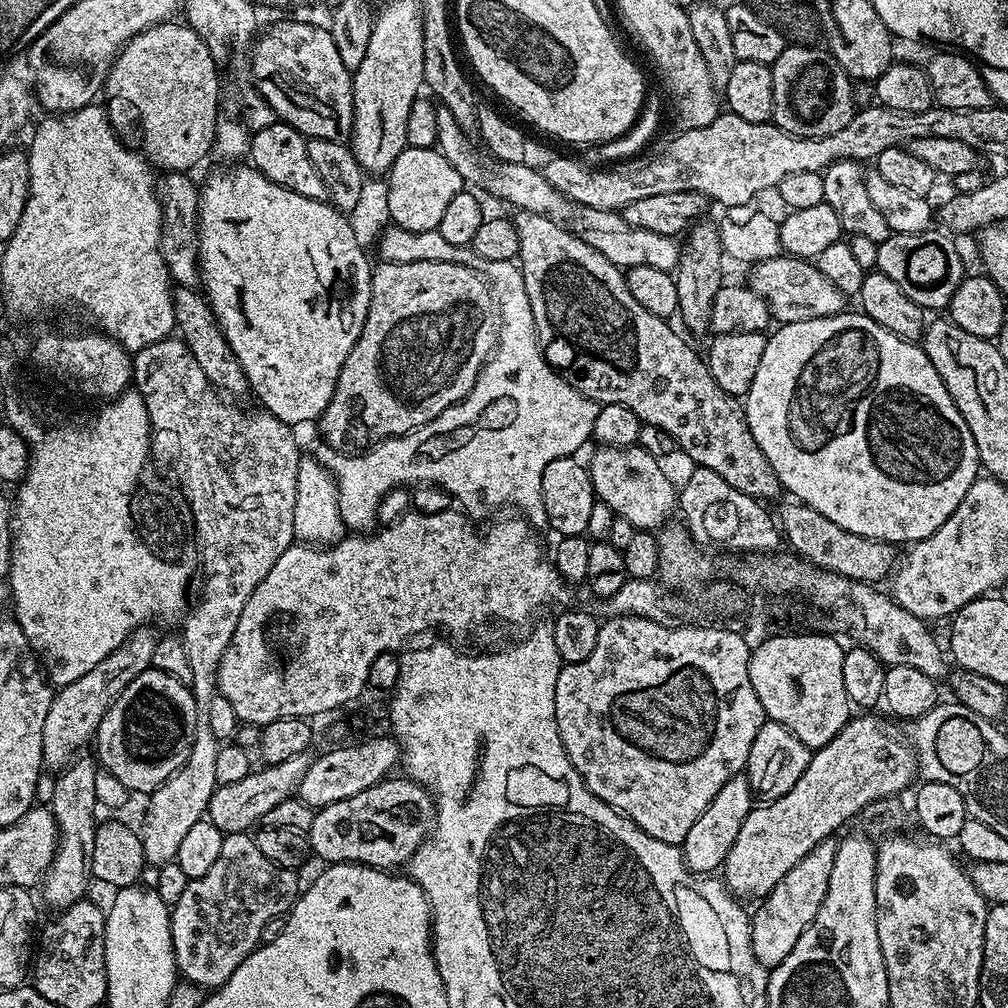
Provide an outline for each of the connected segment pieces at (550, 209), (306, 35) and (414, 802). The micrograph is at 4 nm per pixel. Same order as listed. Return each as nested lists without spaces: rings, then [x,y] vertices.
[[[442,106],[437,109],[437,114],[438,150],[466,184],[478,184],[490,195],[510,202],[515,209],[533,212],[536,215],[549,215],[552,221],[558,222],[564,229],[570,230],[576,237],[586,241],[587,236],[584,236],[584,223],[582,222],[586,206],[561,196],[553,187],[549,186],[544,174],[538,168],[530,167],[529,163],[494,162],[492,166],[486,164],[470,140],[471,135],[461,127],[450,110],[446,110]]]
[[[284,24],[281,28],[270,29],[264,37],[262,36],[255,41],[250,52],[250,80],[262,94],[262,98],[270,102],[277,117],[283,123],[296,128],[305,138],[347,141],[352,134],[354,118],[352,73],[342,64],[331,31],[327,27],[319,28],[316,24]]]
[[[385,778],[379,780],[374,786],[370,786],[366,790],[362,790],[362,794],[354,794],[354,798],[342,798],[340,802],[331,803],[330,806],[322,807],[315,811],[314,821],[312,821],[310,830],[306,833],[311,843],[312,853],[319,860],[324,860],[326,864],[369,864],[372,868],[383,868],[385,870],[396,870],[399,866],[407,865],[412,859],[412,855],[418,850],[418,846],[422,846],[422,842],[427,838],[429,832],[432,831],[436,822],[436,802],[431,792],[423,788],[421,784],[414,780],[401,778],[401,780],[392,780],[393,778]]]

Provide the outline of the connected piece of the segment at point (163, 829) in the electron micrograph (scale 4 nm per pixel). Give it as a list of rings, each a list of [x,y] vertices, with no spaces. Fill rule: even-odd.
[[[169,338],[162,342],[154,342],[154,346],[146,346],[141,352],[135,353],[132,362],[132,379],[134,381],[135,391],[140,393],[140,396],[146,402],[146,410],[148,411],[148,420],[157,433],[171,433],[175,443],[174,448],[180,451],[180,480],[182,485],[183,496],[187,501],[190,509],[191,523],[196,523],[196,544],[200,547],[199,563],[204,568],[204,589],[200,592],[200,600],[191,605],[187,614],[183,617],[184,628],[182,630],[182,640],[184,642],[184,650],[186,652],[186,660],[190,670],[189,687],[192,690],[192,696],[195,698],[196,722],[194,734],[194,746],[191,747],[190,758],[186,760],[182,767],[158,787],[148,797],[148,804],[142,818],[142,824],[138,826],[141,840],[143,842],[143,856],[145,863],[152,868],[157,868],[162,865],[170,864],[175,861],[177,856],[179,843],[182,842],[184,835],[194,826],[195,822],[205,817],[207,806],[210,798],[213,796],[213,791],[217,788],[215,777],[215,759],[220,749],[220,742],[214,738],[210,727],[210,707],[218,694],[216,686],[217,666],[221,662],[222,654],[225,653],[226,646],[229,645],[230,639],[233,637],[234,630],[237,629],[240,621],[242,609],[246,606],[246,602],[250,600],[250,596],[254,594],[254,590],[258,586],[258,582],[262,582],[262,578],[266,578],[266,574],[270,574],[270,566],[274,566],[274,562],[278,562],[278,558],[282,558],[282,554],[296,540],[294,534],[294,494],[298,494],[298,466],[302,459],[300,453],[300,444],[296,441],[293,425],[282,422],[277,416],[272,416],[263,410],[257,412],[243,412],[240,408],[235,408],[235,403],[229,402],[221,393],[213,388],[212,383],[206,378],[206,374],[202,374],[202,366],[198,366],[198,361],[194,358],[194,354],[190,354],[190,350],[184,345],[183,340],[179,338]]]

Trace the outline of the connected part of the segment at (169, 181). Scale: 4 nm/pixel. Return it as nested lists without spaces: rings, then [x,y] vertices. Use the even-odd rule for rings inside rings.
[[[164,172],[158,180],[162,230],[160,253],[173,285],[193,288],[200,284],[200,188],[187,172]]]

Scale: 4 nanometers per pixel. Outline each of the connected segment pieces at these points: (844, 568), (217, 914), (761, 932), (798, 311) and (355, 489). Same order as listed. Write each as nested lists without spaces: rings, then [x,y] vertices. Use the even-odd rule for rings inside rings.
[[[791,502],[784,504],[778,512],[778,527],[786,544],[793,548],[801,561],[807,562],[823,572],[833,572],[844,576],[847,580],[861,582],[877,582],[893,571],[898,560],[898,552],[893,545],[884,540],[862,538],[862,534],[850,534],[850,530],[842,530],[842,526],[830,522],[826,514],[818,514],[808,504]]]
[[[230,832],[225,835],[222,842],[222,854],[218,854],[214,866],[210,866],[210,870],[206,870],[206,874],[202,874],[202,878],[194,878],[188,881],[186,891],[182,893],[182,898],[178,898],[176,904],[171,905],[172,913],[172,941],[174,942],[174,958],[176,959],[176,971],[187,983],[196,985],[201,990],[219,990],[225,982],[230,978],[230,974],[234,974],[234,970],[238,970],[238,966],[242,966],[242,962],[251,954],[251,952],[261,943],[260,935],[265,929],[266,924],[271,919],[285,915],[295,904],[298,893],[301,891],[302,884],[296,881],[297,873],[290,868],[283,868],[274,862],[270,862],[270,858],[266,858],[266,854],[262,854],[262,850],[258,850],[255,839],[248,832]]]
[[[829,838],[818,842],[790,874],[774,886],[767,896],[759,901],[760,909],[751,913],[752,922],[752,949],[754,954],[765,966],[775,966],[780,964],[794,950],[794,945],[798,943],[798,938],[814,922],[818,910],[822,906],[822,898],[826,898],[826,890],[830,886],[830,870],[834,870],[834,858],[836,857],[835,839]]]
[[[781,254],[761,261],[760,264],[755,265],[754,272],[756,277],[750,280],[750,287],[766,301],[772,312],[773,321],[780,324],[793,324],[814,318],[837,316],[839,312],[845,311],[844,292],[838,290],[838,286],[834,286],[834,282],[830,282],[830,278],[826,278],[813,261]]]
[[[486,260],[482,264],[482,272],[488,281],[488,287],[492,289],[494,303],[498,309],[498,339],[496,341],[496,351],[492,353],[492,357],[484,363],[484,368],[478,374],[478,378],[474,382],[474,386],[468,392],[464,399],[460,400],[454,406],[450,406],[446,410],[442,410],[442,414],[438,414],[438,418],[434,418],[429,424],[423,424],[420,428],[415,428],[412,432],[407,432],[405,436],[398,436],[390,440],[385,440],[367,450],[361,451],[359,454],[349,454],[347,451],[338,448],[329,448],[320,446],[317,452],[314,452],[314,458],[328,471],[334,478],[336,489],[338,490],[338,506],[340,513],[344,519],[345,529],[348,530],[368,530],[372,523],[376,520],[376,507],[380,504],[380,496],[387,494],[391,488],[396,488],[399,484],[437,484],[440,488],[445,488],[454,499],[457,500],[459,507],[463,509],[469,517],[476,516],[491,517],[495,508],[500,508],[503,504],[508,504],[513,500],[522,513],[523,519],[527,520],[533,526],[547,525],[546,506],[542,502],[542,470],[546,470],[546,466],[550,466],[550,462],[554,462],[554,458],[562,458],[563,456],[576,456],[579,448],[583,446],[587,440],[593,439],[592,431],[594,430],[594,418],[598,418],[601,405],[595,400],[586,398],[578,390],[574,390],[574,386],[570,386],[559,372],[553,370],[548,365],[544,353],[540,351],[540,343],[536,340],[536,323],[534,322],[534,314],[530,310],[530,298],[526,294],[526,282],[520,273],[519,263],[510,260]]]

